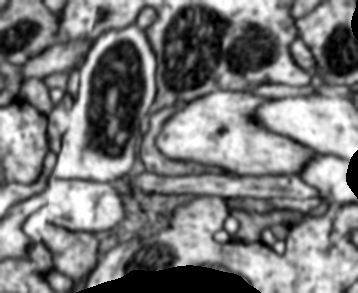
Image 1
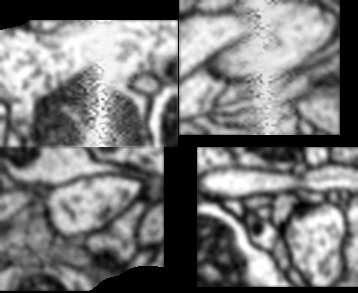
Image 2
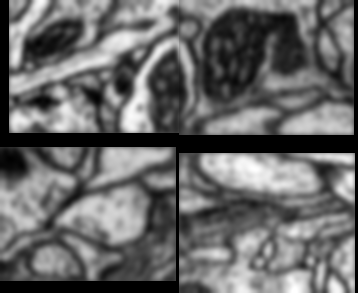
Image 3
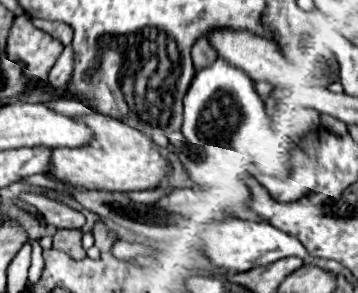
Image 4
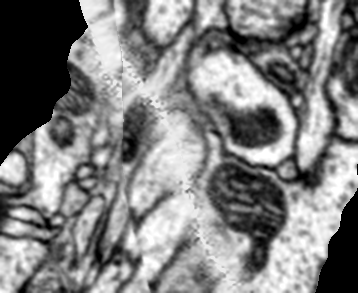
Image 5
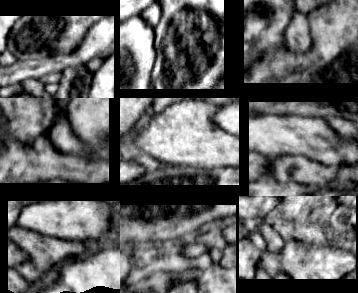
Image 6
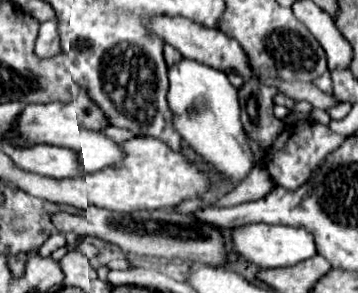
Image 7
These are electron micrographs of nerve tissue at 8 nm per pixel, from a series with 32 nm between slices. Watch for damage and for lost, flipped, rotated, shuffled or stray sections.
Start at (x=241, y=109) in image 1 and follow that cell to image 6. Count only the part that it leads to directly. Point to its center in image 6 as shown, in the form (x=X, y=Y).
(x=184, y=135)

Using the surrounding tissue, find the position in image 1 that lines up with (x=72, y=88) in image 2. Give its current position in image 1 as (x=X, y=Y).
(x=220, y=19)

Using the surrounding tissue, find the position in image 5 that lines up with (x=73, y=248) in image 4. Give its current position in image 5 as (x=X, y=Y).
(x=71, y=194)

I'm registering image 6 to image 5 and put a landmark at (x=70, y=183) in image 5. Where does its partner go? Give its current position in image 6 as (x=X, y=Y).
(x=221, y=268)

